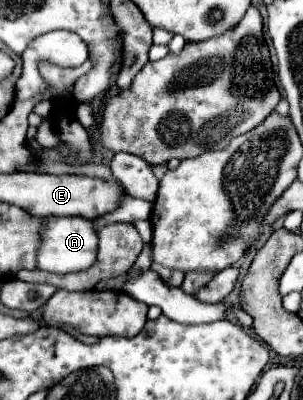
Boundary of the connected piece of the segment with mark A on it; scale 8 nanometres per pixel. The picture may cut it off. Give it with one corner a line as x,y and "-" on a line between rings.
48,217
42,229
42,241
38,249
38,269
50,273
74,273
86,271
94,265
98,255
98,233
94,221
84,217

